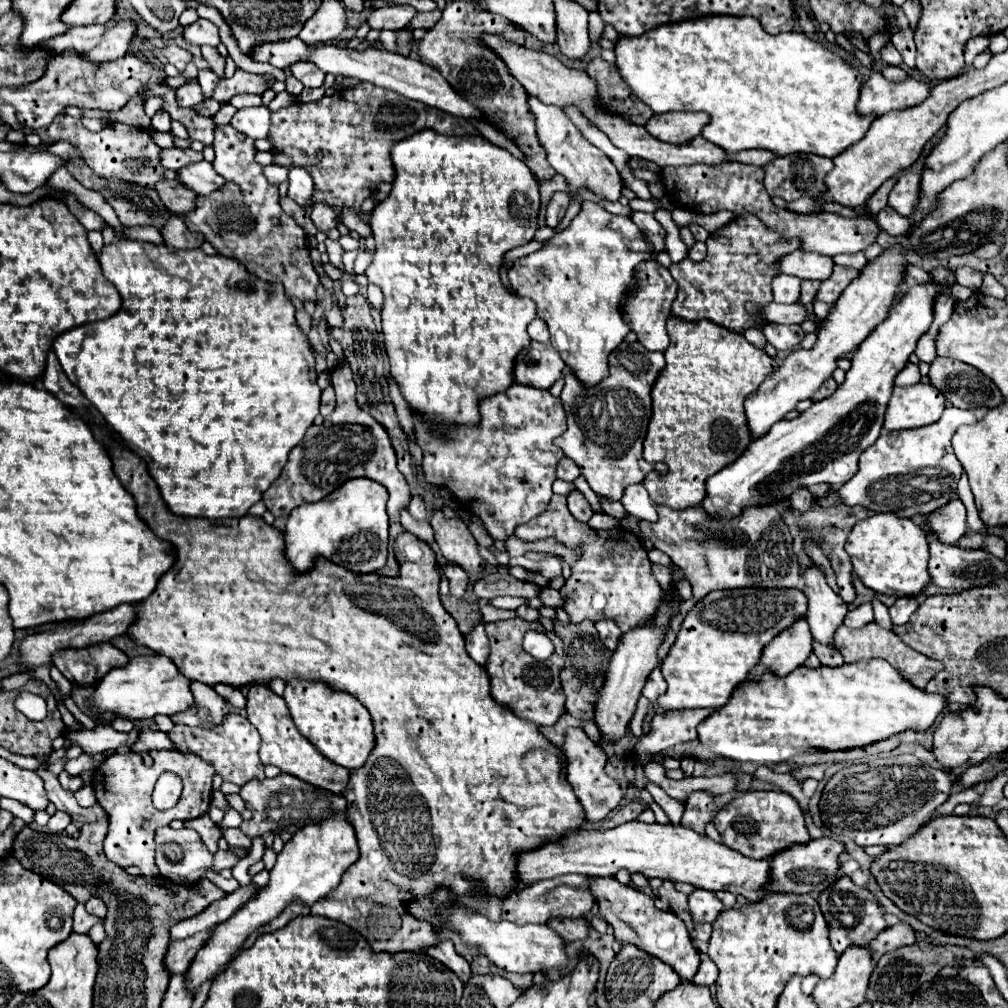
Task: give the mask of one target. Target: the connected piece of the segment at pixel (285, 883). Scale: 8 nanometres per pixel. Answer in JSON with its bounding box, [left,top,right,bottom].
[184,814,360,996]

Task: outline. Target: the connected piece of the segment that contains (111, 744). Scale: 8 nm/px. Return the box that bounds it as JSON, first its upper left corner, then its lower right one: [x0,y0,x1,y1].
[66,726,138,754]

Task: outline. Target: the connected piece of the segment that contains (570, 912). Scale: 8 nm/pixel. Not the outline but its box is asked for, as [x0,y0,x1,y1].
[502,874,596,924]

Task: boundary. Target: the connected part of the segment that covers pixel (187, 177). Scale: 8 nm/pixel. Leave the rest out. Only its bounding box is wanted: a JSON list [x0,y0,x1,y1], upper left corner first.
[178,160,224,196]

